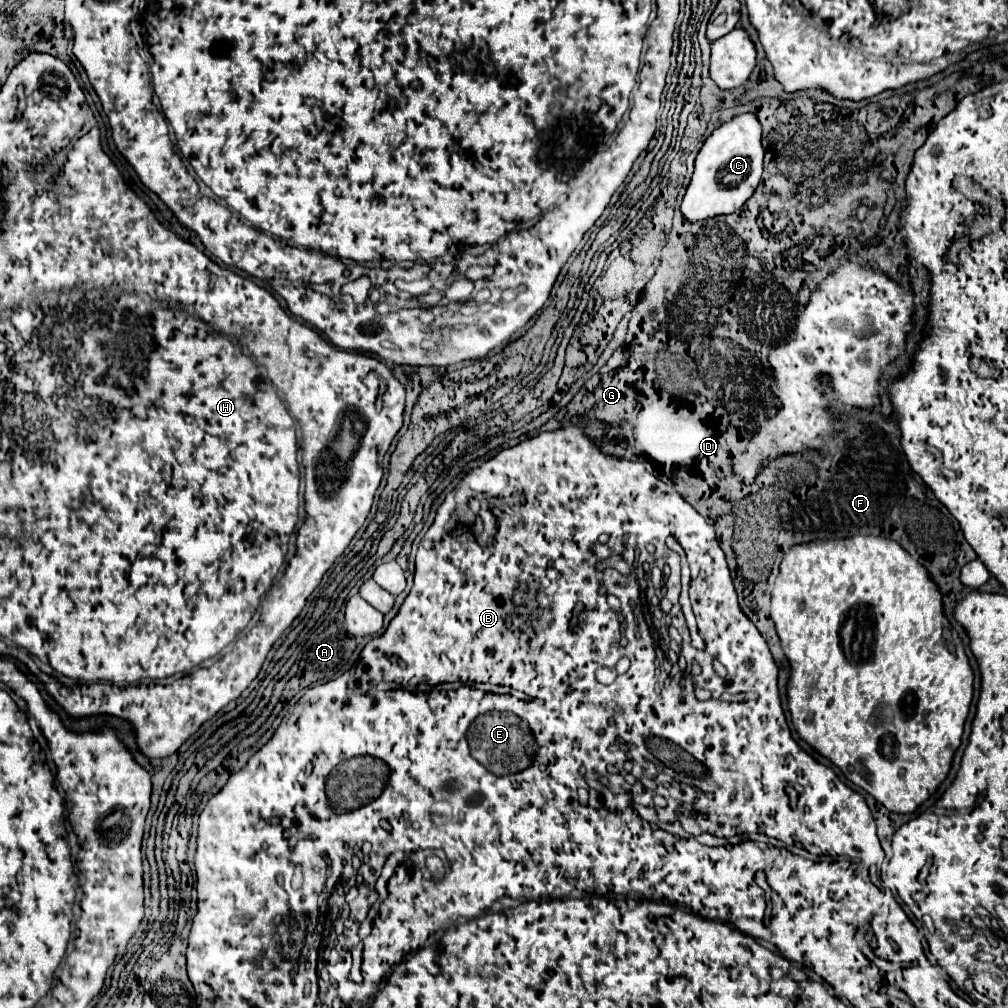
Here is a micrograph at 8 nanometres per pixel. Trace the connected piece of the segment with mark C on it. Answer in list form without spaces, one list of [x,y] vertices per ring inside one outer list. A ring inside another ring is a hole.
[[[754,114],[734,116],[724,126],[716,128],[700,148],[694,174],[686,188],[684,200],[680,204],[680,212],[686,222],[694,224],[700,220],[708,220],[720,214],[736,212],[756,190],[762,176],[762,126]]]

